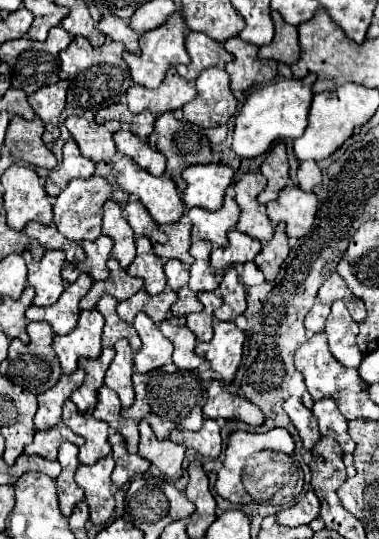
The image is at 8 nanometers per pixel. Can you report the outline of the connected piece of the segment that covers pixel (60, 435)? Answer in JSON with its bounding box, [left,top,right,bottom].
[24,423,84,461]

